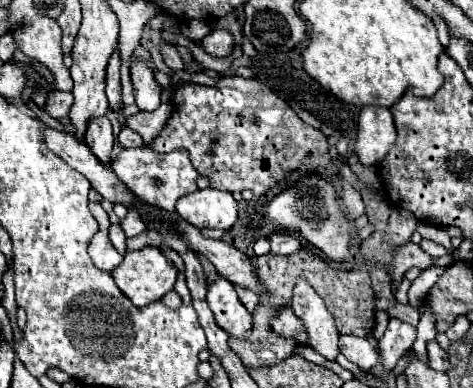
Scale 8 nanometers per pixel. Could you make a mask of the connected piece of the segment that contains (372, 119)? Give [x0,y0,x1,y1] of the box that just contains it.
[354,106,396,166]

